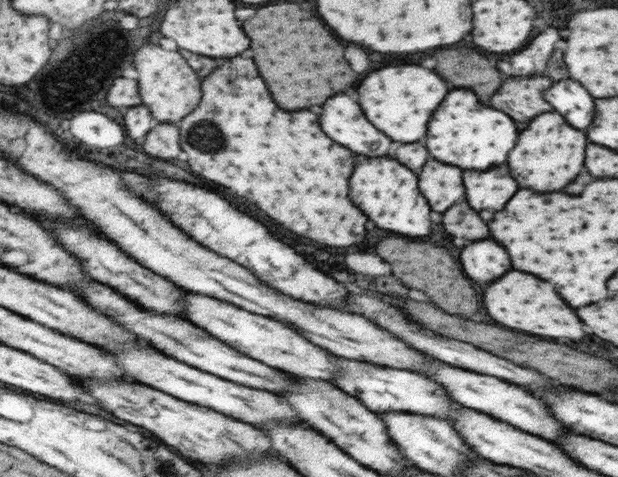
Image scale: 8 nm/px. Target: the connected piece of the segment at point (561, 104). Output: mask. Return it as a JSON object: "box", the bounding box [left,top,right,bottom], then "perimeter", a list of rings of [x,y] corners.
{"box":[549,78,595,130],"perimeter":[[[563,78],[549,88],[549,104],[553,104],[553,108],[557,108],[557,112],[577,130],[585,130],[595,116],[593,98],[569,78]]]}

